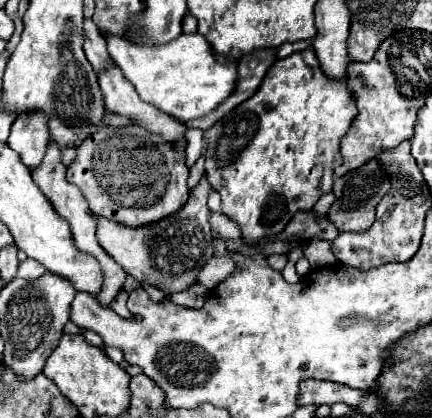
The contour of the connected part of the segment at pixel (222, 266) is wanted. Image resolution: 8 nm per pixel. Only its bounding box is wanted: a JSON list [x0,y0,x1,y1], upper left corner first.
[195,256,237,288]

